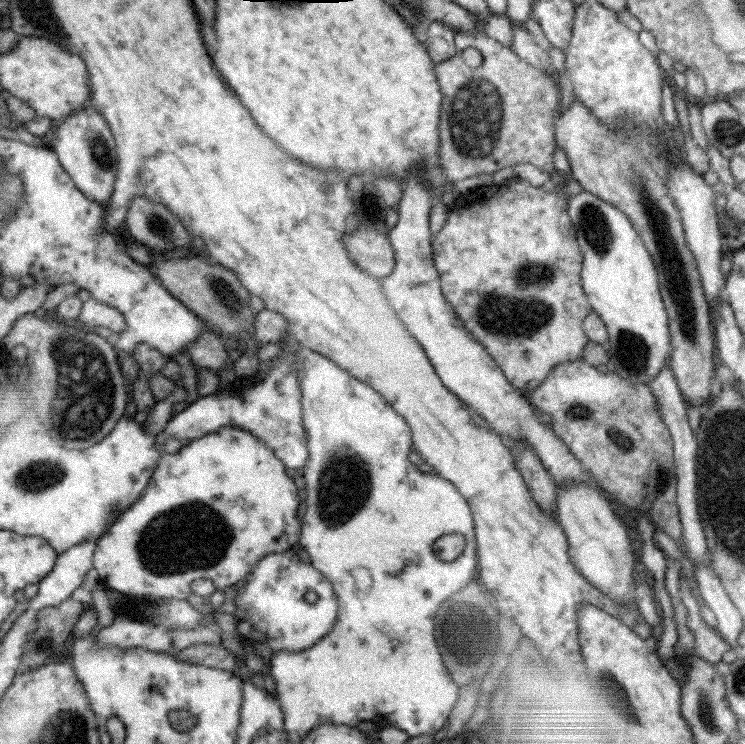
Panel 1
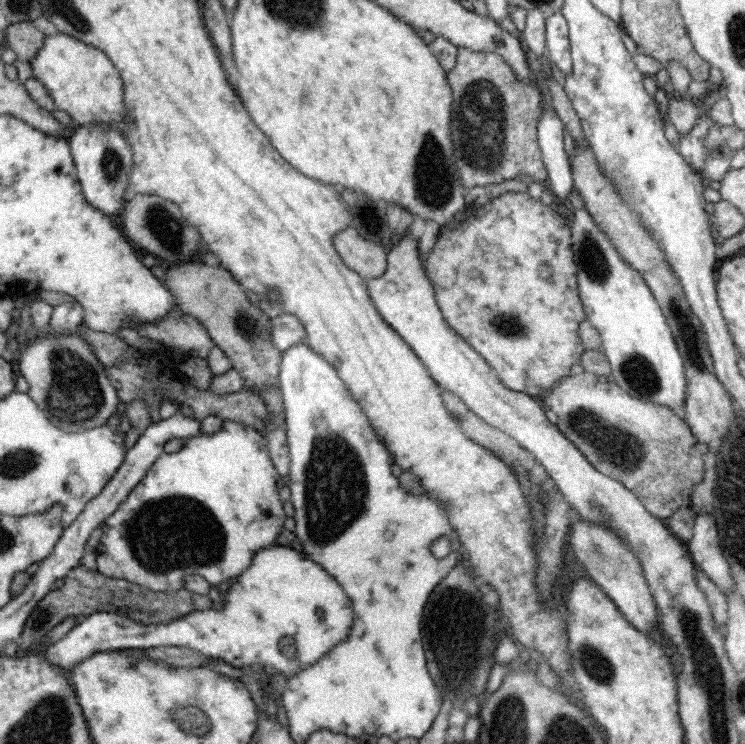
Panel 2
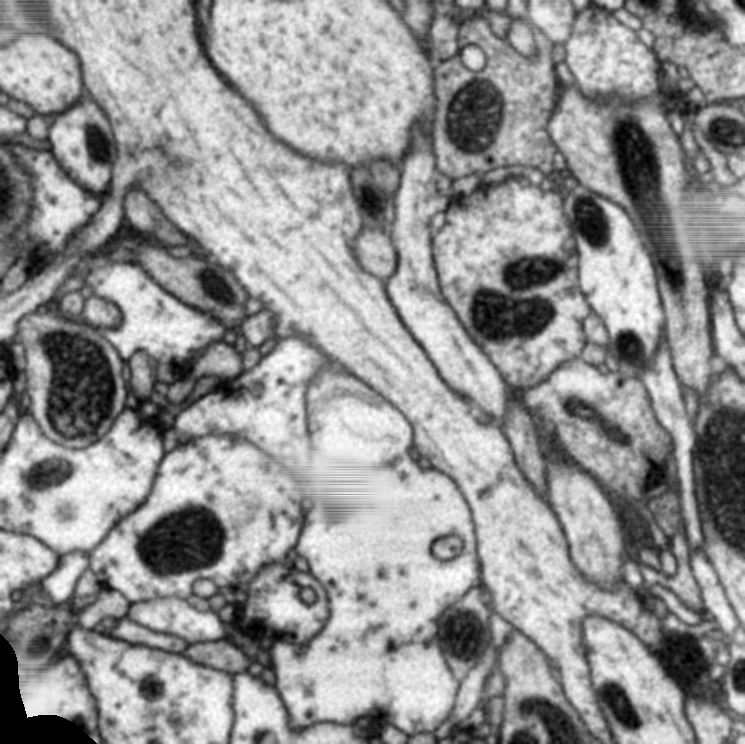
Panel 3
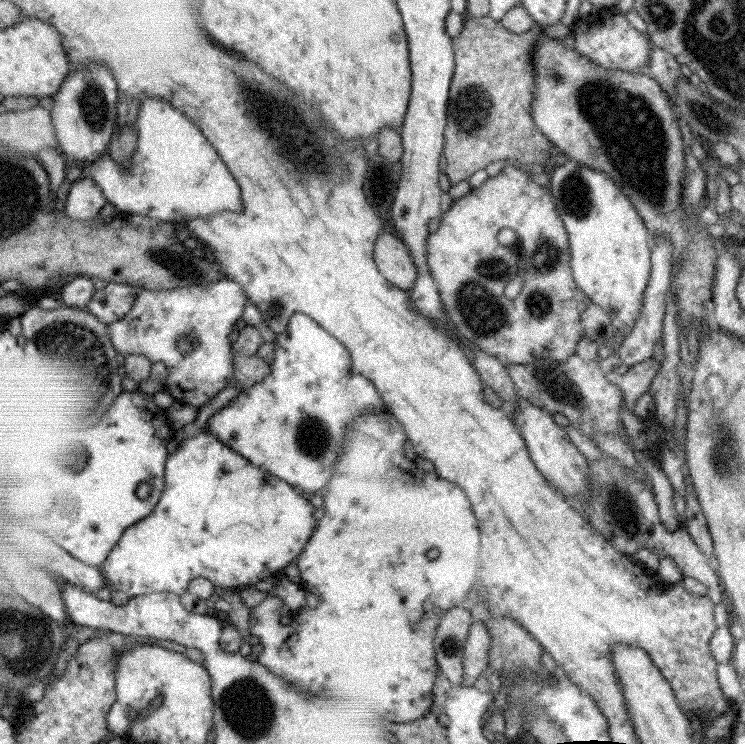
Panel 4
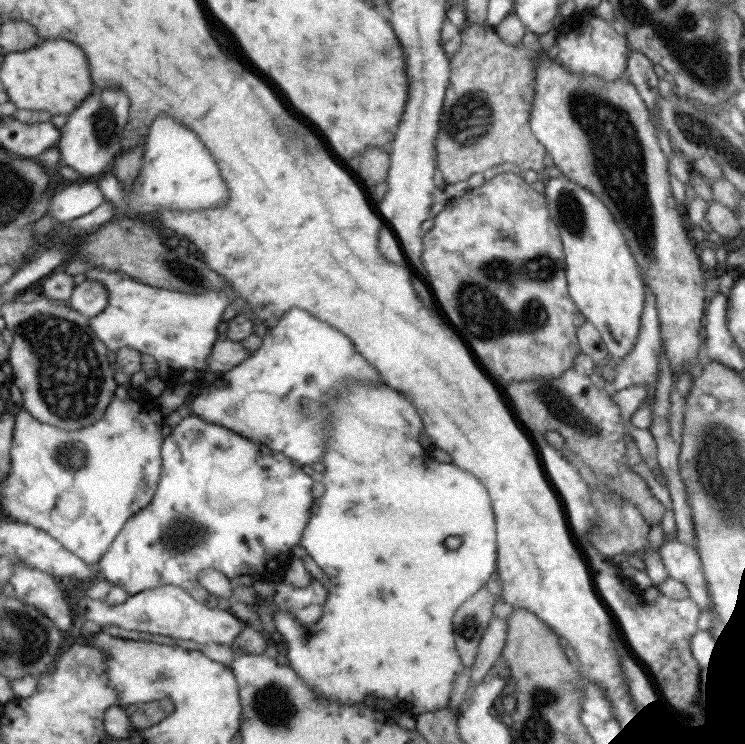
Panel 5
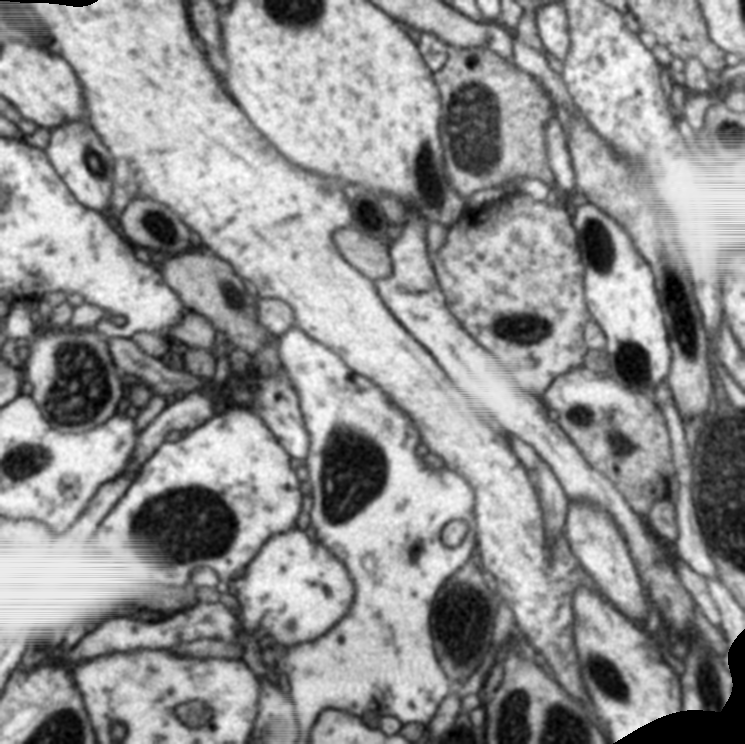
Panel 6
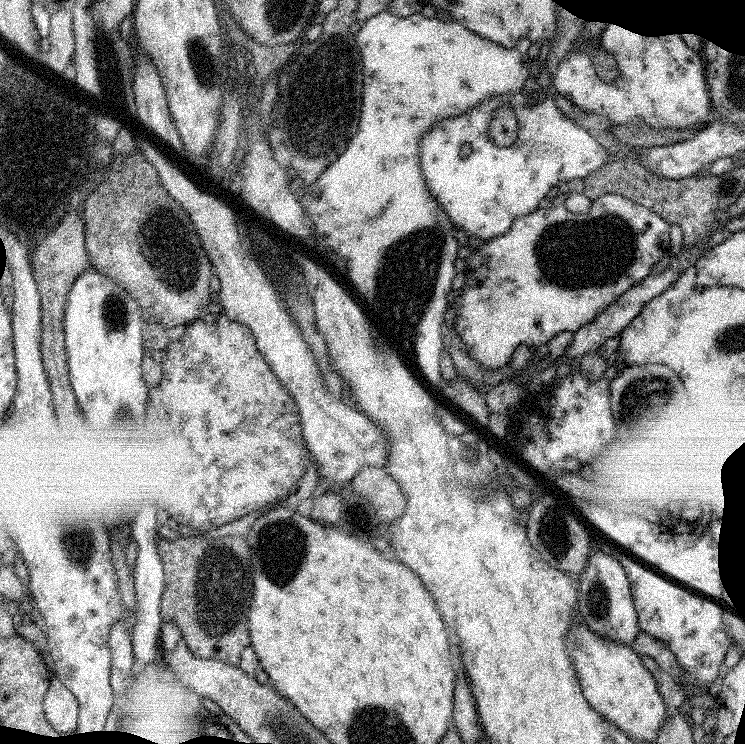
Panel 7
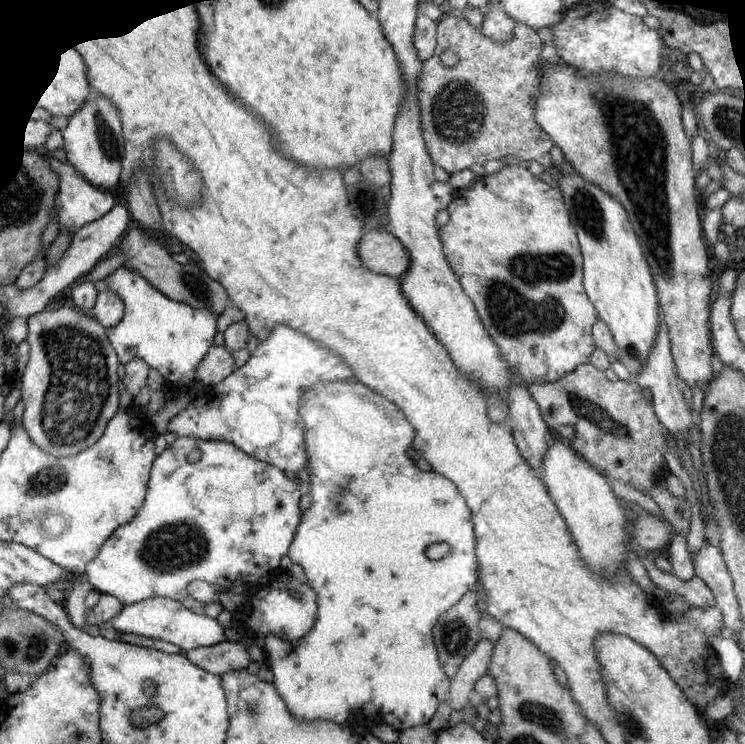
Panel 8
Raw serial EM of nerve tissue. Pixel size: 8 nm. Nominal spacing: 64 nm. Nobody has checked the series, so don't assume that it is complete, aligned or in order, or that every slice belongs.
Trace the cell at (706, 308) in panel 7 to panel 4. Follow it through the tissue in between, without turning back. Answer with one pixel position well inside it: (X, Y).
(95, 472)

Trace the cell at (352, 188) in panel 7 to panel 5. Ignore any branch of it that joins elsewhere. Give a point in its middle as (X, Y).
(388, 631)

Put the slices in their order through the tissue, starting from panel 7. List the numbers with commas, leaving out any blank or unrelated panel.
7, 2, 6, 1, 3, 8, 5, 4

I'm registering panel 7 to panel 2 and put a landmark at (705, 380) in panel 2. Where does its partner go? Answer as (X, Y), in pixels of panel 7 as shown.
(53, 299)

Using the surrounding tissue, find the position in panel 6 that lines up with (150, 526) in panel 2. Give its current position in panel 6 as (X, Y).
(154, 520)

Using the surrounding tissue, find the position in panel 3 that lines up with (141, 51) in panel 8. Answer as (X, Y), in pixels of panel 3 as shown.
(130, 38)

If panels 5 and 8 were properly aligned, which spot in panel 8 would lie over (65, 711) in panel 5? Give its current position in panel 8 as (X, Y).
(65, 712)

